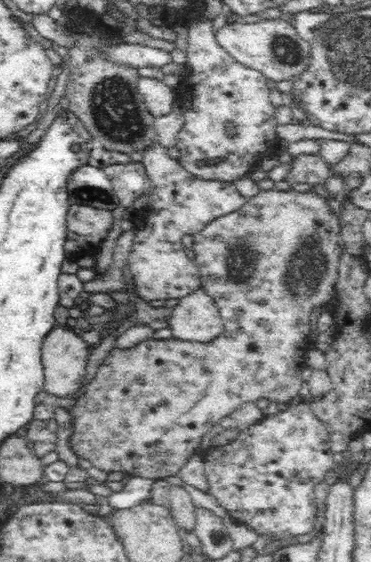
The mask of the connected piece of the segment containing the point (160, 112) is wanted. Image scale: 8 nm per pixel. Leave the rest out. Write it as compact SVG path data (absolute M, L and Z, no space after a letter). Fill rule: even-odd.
M140 77L137 88L148 113L154 118L166 116L177 108L173 88L169 88L160 80Z

